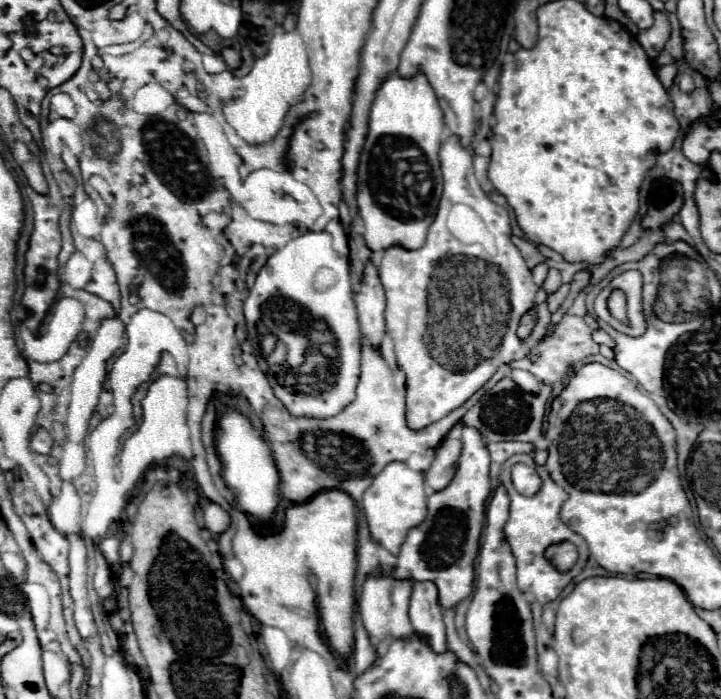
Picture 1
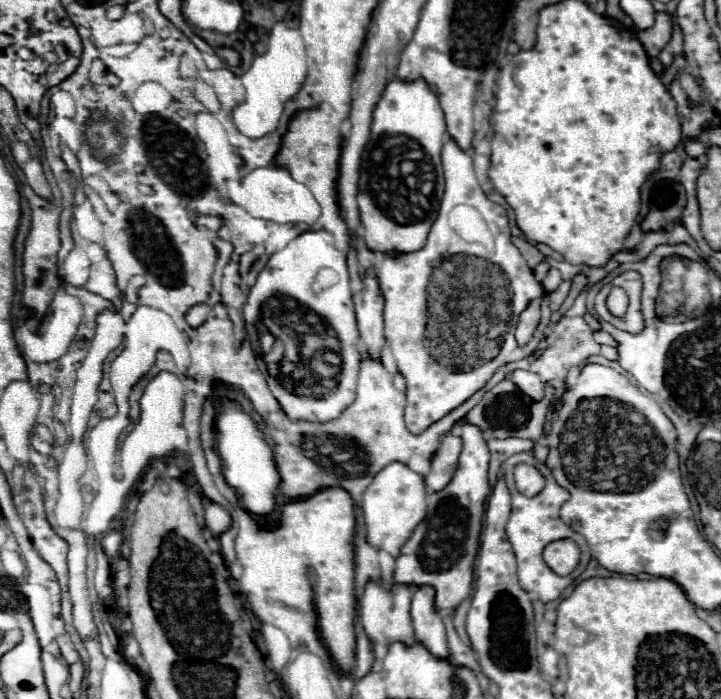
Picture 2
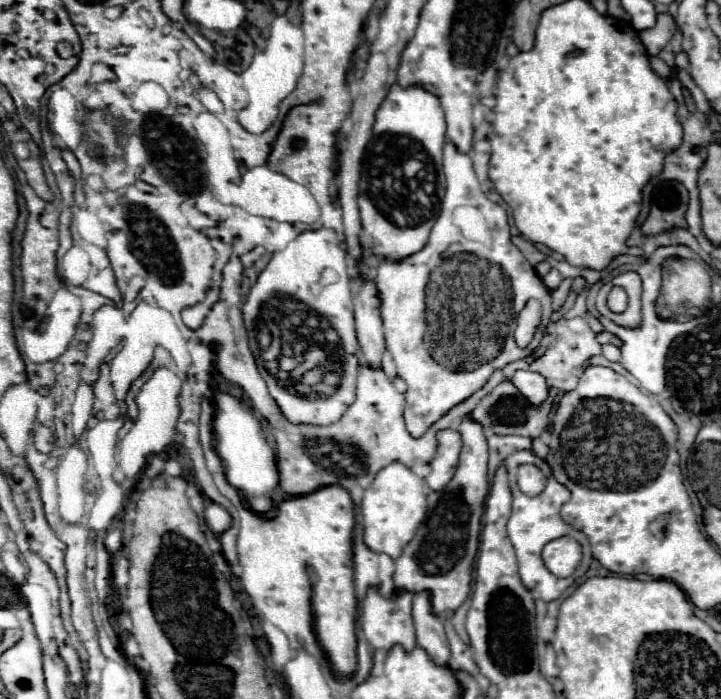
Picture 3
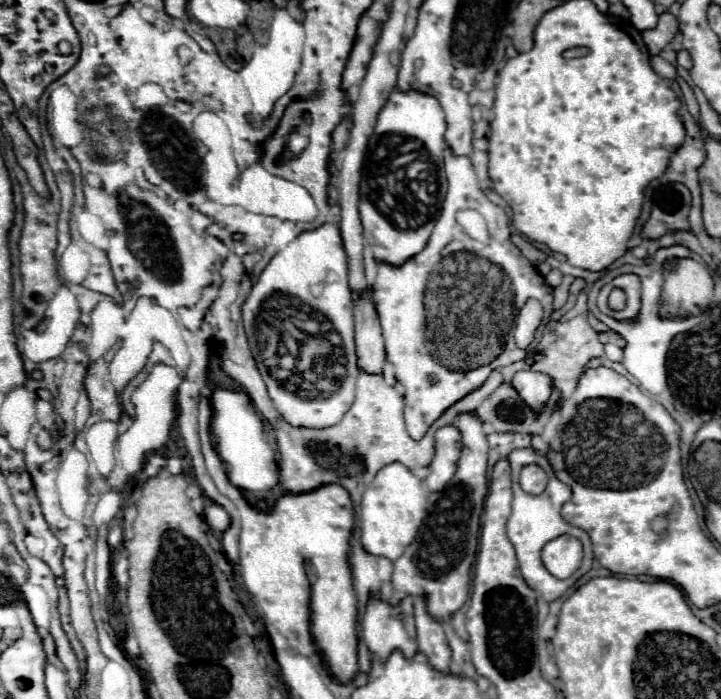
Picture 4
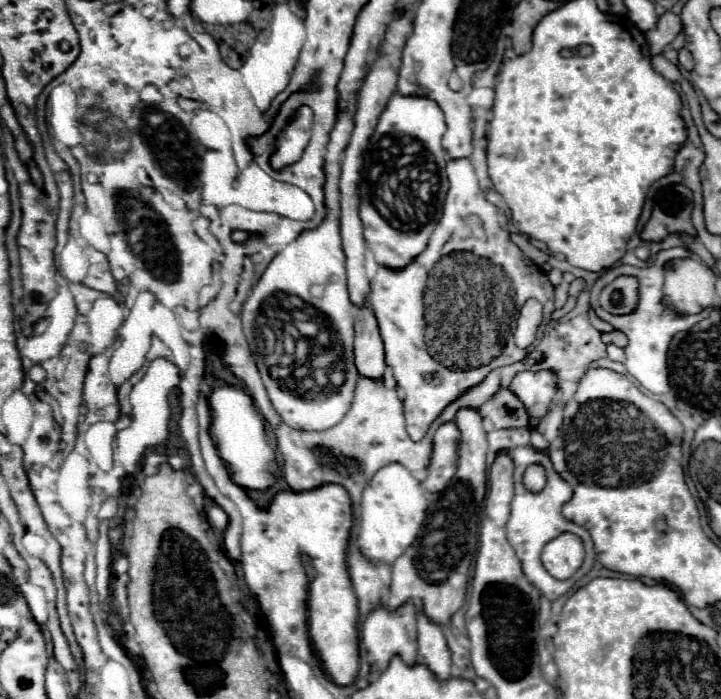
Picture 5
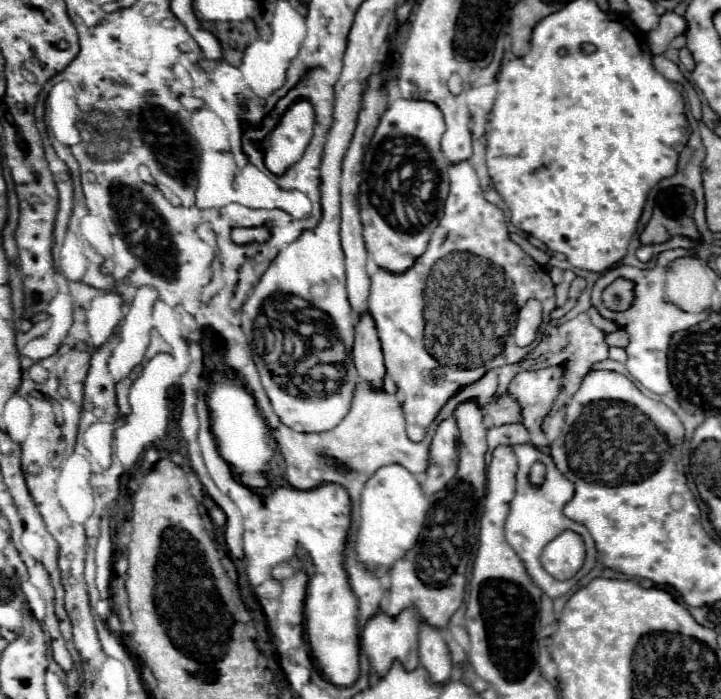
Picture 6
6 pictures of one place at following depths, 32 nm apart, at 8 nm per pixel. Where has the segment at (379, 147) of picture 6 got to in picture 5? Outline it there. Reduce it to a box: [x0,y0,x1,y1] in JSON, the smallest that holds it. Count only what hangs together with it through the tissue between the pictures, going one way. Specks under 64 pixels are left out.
[360,96,448,270]

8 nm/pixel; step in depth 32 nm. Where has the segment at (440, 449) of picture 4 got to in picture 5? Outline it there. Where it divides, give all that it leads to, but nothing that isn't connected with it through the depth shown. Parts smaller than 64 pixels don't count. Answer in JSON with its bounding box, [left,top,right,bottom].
[424,420,460,492]

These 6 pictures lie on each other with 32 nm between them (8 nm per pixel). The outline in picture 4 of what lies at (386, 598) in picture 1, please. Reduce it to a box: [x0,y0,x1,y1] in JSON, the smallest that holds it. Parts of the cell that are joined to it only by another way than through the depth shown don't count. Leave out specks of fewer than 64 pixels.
[362,598,418,662]

